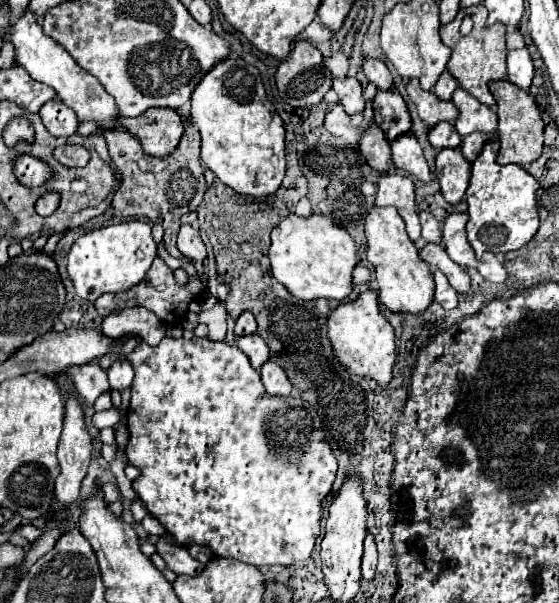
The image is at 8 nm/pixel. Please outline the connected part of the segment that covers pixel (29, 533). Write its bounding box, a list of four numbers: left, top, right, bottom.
[16,524,42,544]

